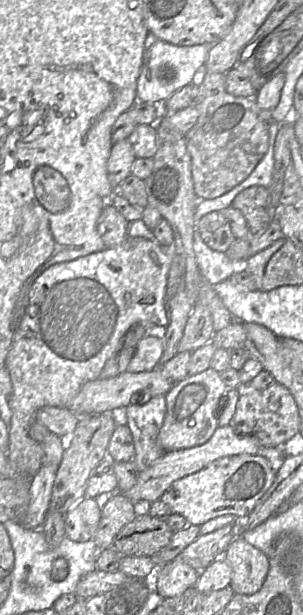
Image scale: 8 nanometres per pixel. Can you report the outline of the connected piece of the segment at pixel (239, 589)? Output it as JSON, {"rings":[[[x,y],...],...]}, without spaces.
{"rings":[[[239,536],[229,544],[223,558],[232,569],[230,587],[235,594],[252,595],[262,587],[269,557],[261,550]]]}

